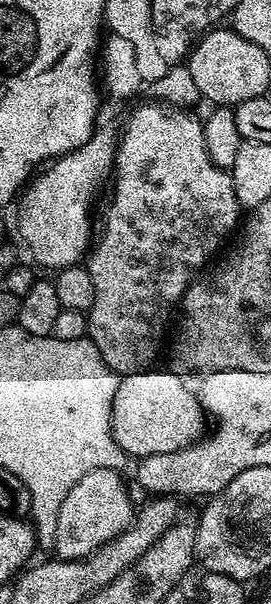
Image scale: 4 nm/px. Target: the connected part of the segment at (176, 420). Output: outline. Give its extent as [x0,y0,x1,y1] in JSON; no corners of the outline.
[111,368,205,460]

